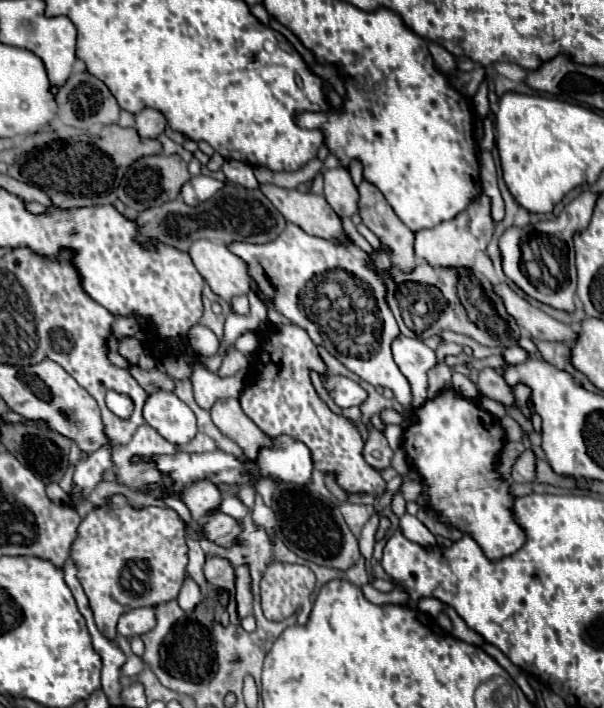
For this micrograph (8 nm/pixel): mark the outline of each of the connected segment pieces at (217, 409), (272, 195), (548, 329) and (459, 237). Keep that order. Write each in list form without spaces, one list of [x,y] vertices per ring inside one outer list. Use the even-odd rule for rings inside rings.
[[[236,398],[218,400],[212,410],[212,422],[228,436],[232,438],[246,454],[248,460],[254,462],[258,458],[258,450],[262,446],[270,446],[272,438],[268,438],[240,408],[240,402]]]
[[[260,184],[260,190],[266,198],[270,198],[270,202],[278,208],[286,222],[300,226],[312,236],[320,236],[332,242],[346,240],[340,218],[322,194],[316,196],[310,192],[298,192],[296,188],[288,190],[274,184]]]
[[[494,284],[494,294],[502,298],[506,312],[518,322],[518,326],[530,332],[534,338],[558,340],[558,342],[576,338],[576,332],[572,332],[568,326],[560,324],[558,320],[550,318],[542,310],[528,304],[528,300],[518,296],[508,284]]]
[[[480,194],[476,202],[472,202],[462,214],[458,214],[454,220],[442,222],[428,230],[418,230],[414,234],[414,254],[418,260],[438,266],[438,268],[466,268],[470,270],[474,266],[476,254],[486,250],[488,242],[494,234],[494,222],[490,218],[490,200]]]

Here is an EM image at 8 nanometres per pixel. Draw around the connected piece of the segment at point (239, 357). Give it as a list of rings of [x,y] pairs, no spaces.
[[[230,348],[230,350],[226,352],[226,358],[224,358],[218,374],[220,374],[220,376],[231,376],[248,366],[249,361],[246,356],[242,354],[242,352],[238,352],[236,348]]]

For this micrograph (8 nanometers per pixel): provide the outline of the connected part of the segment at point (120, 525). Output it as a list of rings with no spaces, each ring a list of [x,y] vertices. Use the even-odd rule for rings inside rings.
[[[122,496],[110,500],[108,506],[94,508],[78,526],[78,538],[72,544],[72,560],[78,568],[78,580],[90,600],[94,620],[98,630],[116,640],[116,624],[122,614],[142,606],[156,606],[178,596],[178,590],[186,578],[186,540],[184,540],[184,522],[170,508],[146,508],[134,510],[126,504]]]

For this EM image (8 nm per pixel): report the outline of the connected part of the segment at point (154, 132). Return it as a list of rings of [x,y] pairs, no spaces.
[[[144,108],[140,114],[136,114],[136,130],[140,138],[156,138],[164,132],[166,120],[160,112],[152,108]]]

